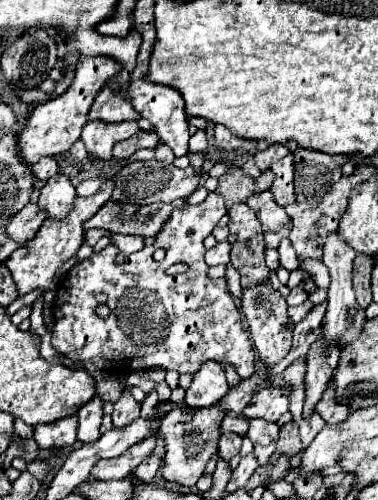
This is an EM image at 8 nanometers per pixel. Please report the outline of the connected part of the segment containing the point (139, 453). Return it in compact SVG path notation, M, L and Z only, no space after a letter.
M156 436L144 438L134 448L126 450L126 454L118 458L108 458L94 464L94 470L90 472L90 478L94 480L122 480L126 478L144 458L148 458L156 448Z

